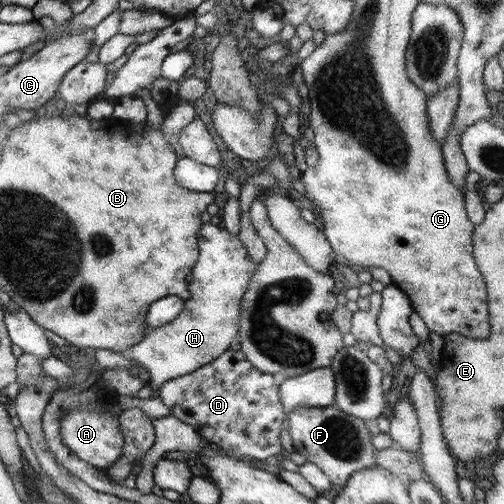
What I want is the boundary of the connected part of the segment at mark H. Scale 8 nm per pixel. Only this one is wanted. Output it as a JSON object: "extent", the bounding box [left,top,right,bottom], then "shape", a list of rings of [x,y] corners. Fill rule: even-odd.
{"extent":[123,217,256,397],"shape":[[[204,217],[196,233],[198,257],[191,268],[188,298],[184,300],[181,312],[167,324],[149,329],[137,344],[123,352],[127,360],[133,360],[149,373],[147,382],[153,397],[157,396],[165,380],[189,374],[215,360],[229,348],[233,338],[238,338],[241,297],[256,270],[243,242],[223,226],[219,227],[215,220]]]}

